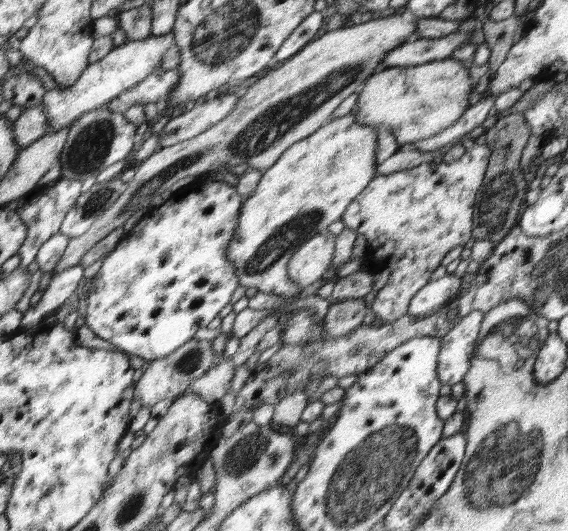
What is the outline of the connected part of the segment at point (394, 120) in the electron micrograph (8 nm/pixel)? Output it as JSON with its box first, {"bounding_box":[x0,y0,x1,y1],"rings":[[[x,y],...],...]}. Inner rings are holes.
{"bounding_box":[352,58,472,146],"rings":[[[454,58],[422,63],[408,67],[390,67],[377,70],[368,80],[365,80],[358,89],[358,101],[352,113],[357,113],[356,121],[360,124],[379,127],[381,123],[389,125],[396,138],[398,146],[413,143],[418,139],[428,139],[452,123],[456,123],[464,111],[470,107],[470,93],[472,81],[464,63]]]}

